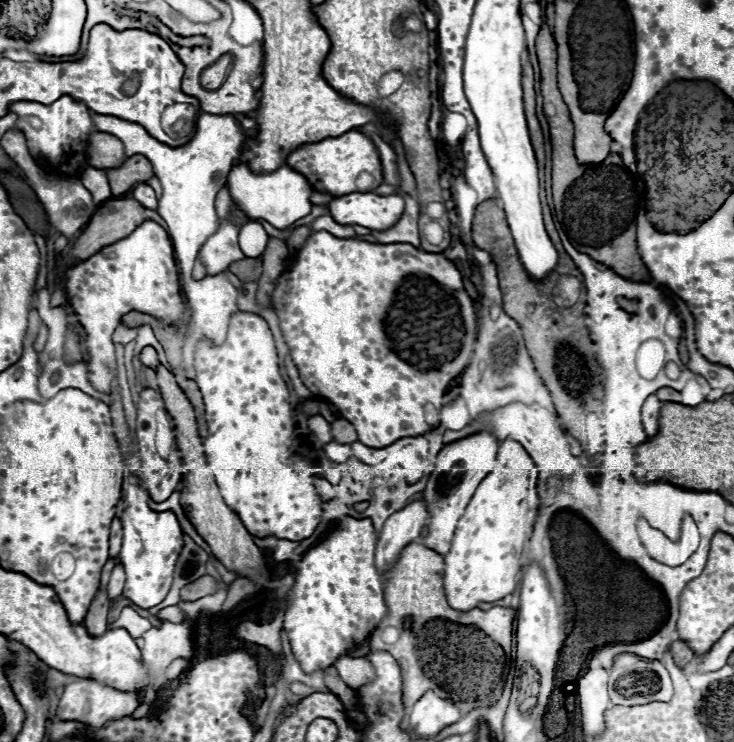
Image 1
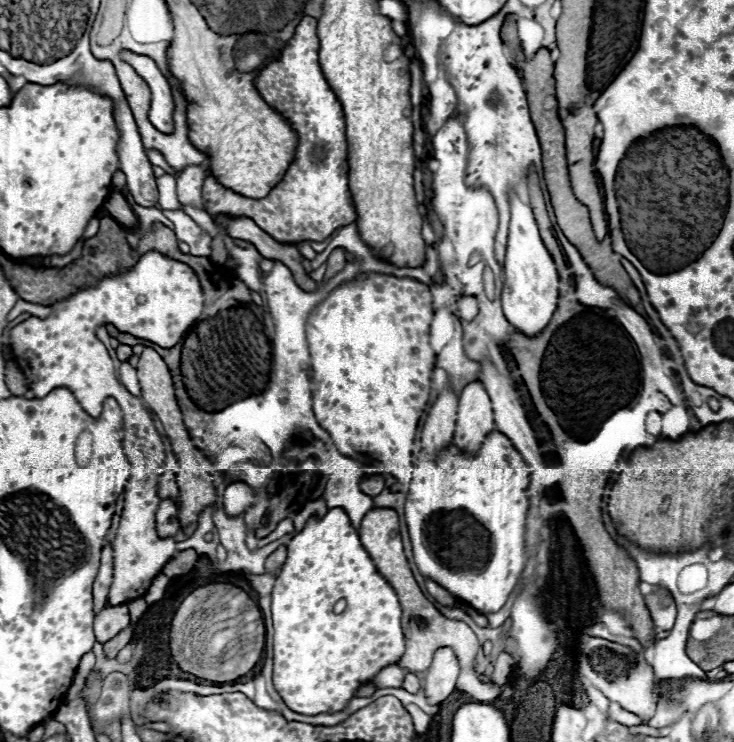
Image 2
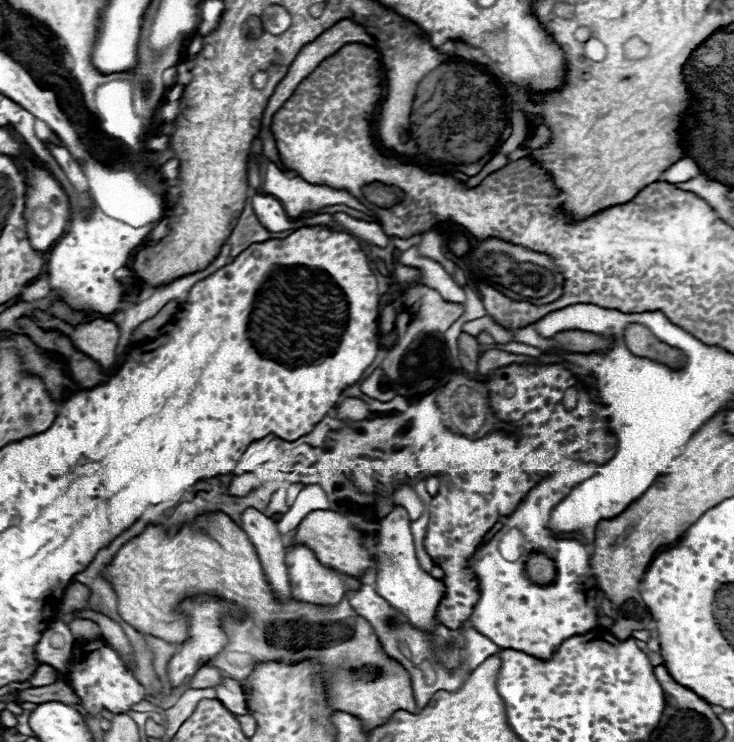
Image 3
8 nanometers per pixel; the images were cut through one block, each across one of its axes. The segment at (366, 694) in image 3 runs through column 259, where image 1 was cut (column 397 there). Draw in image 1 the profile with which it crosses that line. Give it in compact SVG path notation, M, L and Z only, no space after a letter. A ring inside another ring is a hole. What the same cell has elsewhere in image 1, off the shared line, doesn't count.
M410 542L408 546L402 548L398 560L394 566L386 572L384 578L384 598L388 606L388 616L378 624L378 628L370 636L370 650L384 650L390 652L396 662L402 668L402 682L404 682L404 706L410 710L416 700L422 698L426 690L438 690L440 694L456 694L462 698L478 698L478 696L492 696L490 686L498 680L502 680L502 664L486 664L486 644L484 636L488 638L508 638L512 636L512 620L514 620L514 610L512 608L492 608L488 612L484 610L454 610L448 606L444 588L442 588L442 570L444 570L444 558L436 554L434 550ZM396 628L398 634L392 642L382 638L384 630Z

